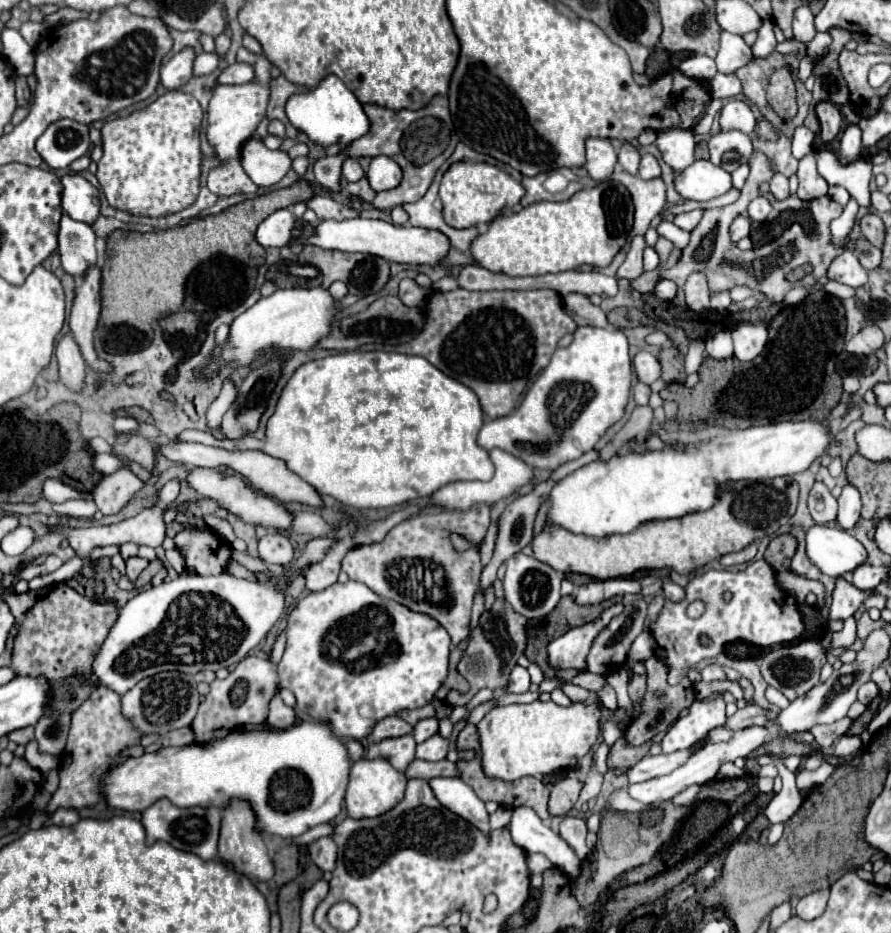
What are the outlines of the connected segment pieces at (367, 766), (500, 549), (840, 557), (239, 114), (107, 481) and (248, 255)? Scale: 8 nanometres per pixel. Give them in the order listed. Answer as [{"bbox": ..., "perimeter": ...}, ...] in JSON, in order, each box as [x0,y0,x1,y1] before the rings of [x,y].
[{"bbox":[345,757,407,819],"perimeter":[[[361,757],[351,767],[351,779],[345,795],[345,807],[349,817],[363,819],[363,817],[377,817],[381,813],[387,813],[405,795],[405,785],[407,785],[407,777],[401,771],[393,769],[385,759]]]},{"bbox":[479,479,555,589],"perimeter":[[[547,479],[547,481],[543,481],[543,483],[537,483],[535,489],[533,489],[531,493],[517,497],[515,501],[511,501],[511,503],[505,507],[505,511],[503,511],[501,517],[499,517],[499,531],[497,531],[497,541],[495,541],[493,559],[489,561],[489,565],[487,565],[487,567],[483,569],[483,573],[481,573],[479,585],[481,585],[483,589],[487,589],[489,585],[493,585],[495,575],[497,575],[497,567],[499,567],[503,561],[507,561],[509,557],[513,557],[513,555],[519,553],[525,545],[531,543],[531,539],[533,539],[533,525],[535,525],[537,511],[539,511],[539,507],[541,507],[543,501],[549,501],[549,493],[551,493],[553,485],[555,485],[553,479]]]},{"bbox":[805,525,867,577],"perimeter":[[[813,525],[805,533],[807,557],[825,575],[839,577],[853,571],[867,559],[865,547],[845,533],[843,529],[829,525]]]},{"bbox":[205,49,271,161],"perimeter":[[[243,49],[243,55],[239,55],[239,59],[245,59],[253,65],[253,69],[255,69],[253,81],[243,83],[243,85],[217,85],[213,91],[213,97],[209,101],[209,107],[207,107],[205,135],[207,135],[209,145],[215,149],[217,157],[221,161],[239,159],[241,145],[245,145],[245,141],[253,135],[259,121],[265,117],[267,103],[269,103],[269,83],[271,83],[269,69],[271,69],[271,63],[263,55],[253,55],[247,49]]]},{"bbox":[93,467,143,515],"perimeter":[[[121,467],[111,475],[101,479],[101,485],[93,489],[93,501],[103,515],[119,513],[137,491],[143,489],[143,483],[129,469]]]},{"bbox":[99,181,313,353],"perimeter":[[[297,181],[291,187],[277,189],[253,199],[247,199],[239,205],[225,209],[219,215],[199,217],[187,225],[135,233],[135,231],[117,231],[107,239],[107,257],[101,269],[101,317],[99,317],[99,339],[107,353],[123,353],[145,349],[153,339],[151,323],[167,317],[183,305],[183,285],[187,275],[211,255],[229,255],[239,259],[245,265],[261,267],[265,263],[265,249],[253,241],[257,225],[275,213],[277,209],[289,207],[299,201],[309,201],[313,189],[307,181]]]}]

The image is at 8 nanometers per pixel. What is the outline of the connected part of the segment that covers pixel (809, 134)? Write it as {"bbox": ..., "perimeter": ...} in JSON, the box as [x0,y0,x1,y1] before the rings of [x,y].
{"bbox":[791,127,813,159],"perimeter":[[[797,127],[795,129],[795,133],[793,133],[793,139],[791,139],[791,143],[793,143],[793,149],[791,151],[795,151],[795,157],[797,159],[801,159],[801,157],[805,157],[805,153],[811,153],[813,151],[813,131],[809,131],[807,127]]]}

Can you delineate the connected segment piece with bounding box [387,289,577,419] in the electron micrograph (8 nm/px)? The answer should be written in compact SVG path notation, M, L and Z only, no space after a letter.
M457 289L449 293L435 291L427 301L427 325L425 329L409 343L387 347L389 351L419 355L425 357L433 367L443 371L447 377L457 379L467 385L479 397L483 415L489 419L497 419L509 415L527 383L537 377L539 371L545 369L557 343L563 335L573 333L577 329L575 321L565 313L561 305L561 297L553 289L535 289L535 291L467 291Z

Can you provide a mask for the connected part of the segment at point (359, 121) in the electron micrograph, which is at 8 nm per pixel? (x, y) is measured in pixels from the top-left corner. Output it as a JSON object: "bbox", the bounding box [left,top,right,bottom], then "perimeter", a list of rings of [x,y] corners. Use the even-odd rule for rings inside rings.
{"bbox":[285,75,369,147],"perimeter":[[[327,75],[325,79],[321,79],[315,87],[311,87],[305,93],[291,95],[285,103],[285,113],[287,113],[289,123],[297,131],[305,133],[313,143],[323,145],[323,147],[333,145],[333,143],[347,145],[355,141],[357,137],[363,137],[369,131],[369,119],[365,117],[361,103],[347,89],[347,85],[335,75]]]}

